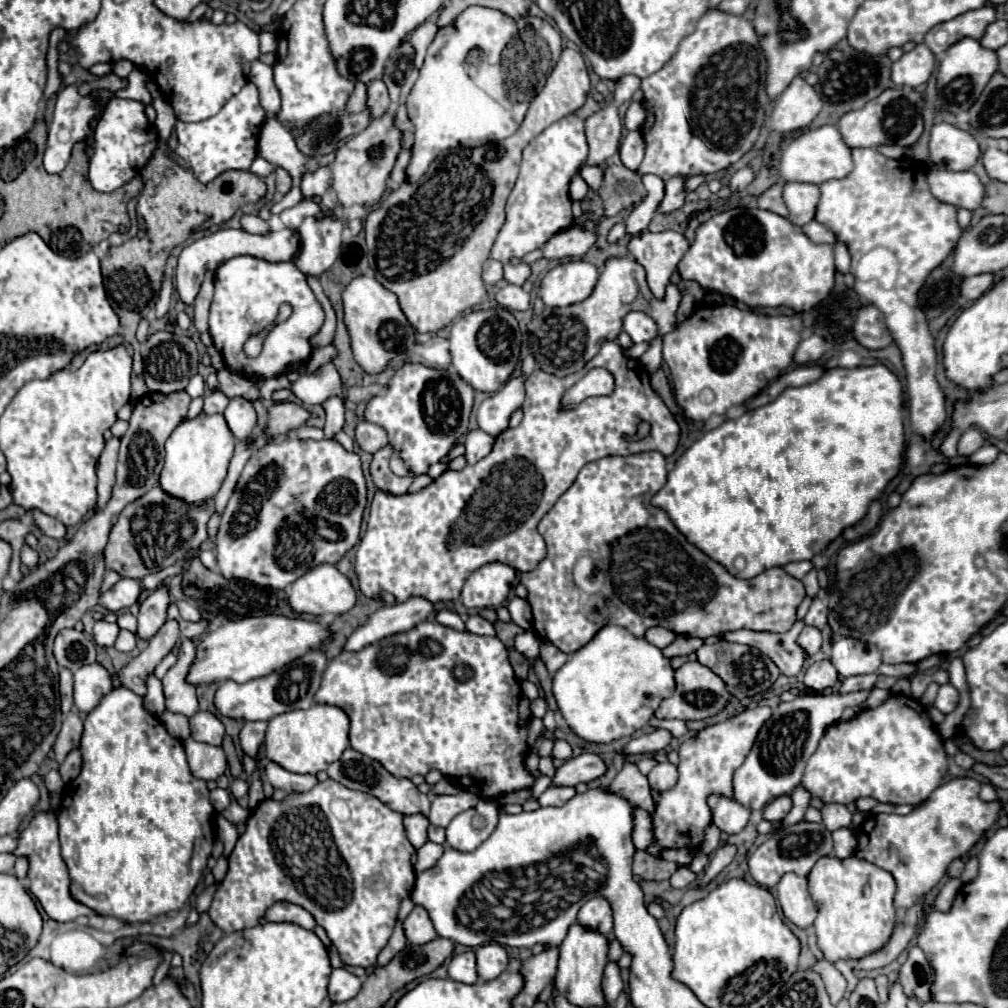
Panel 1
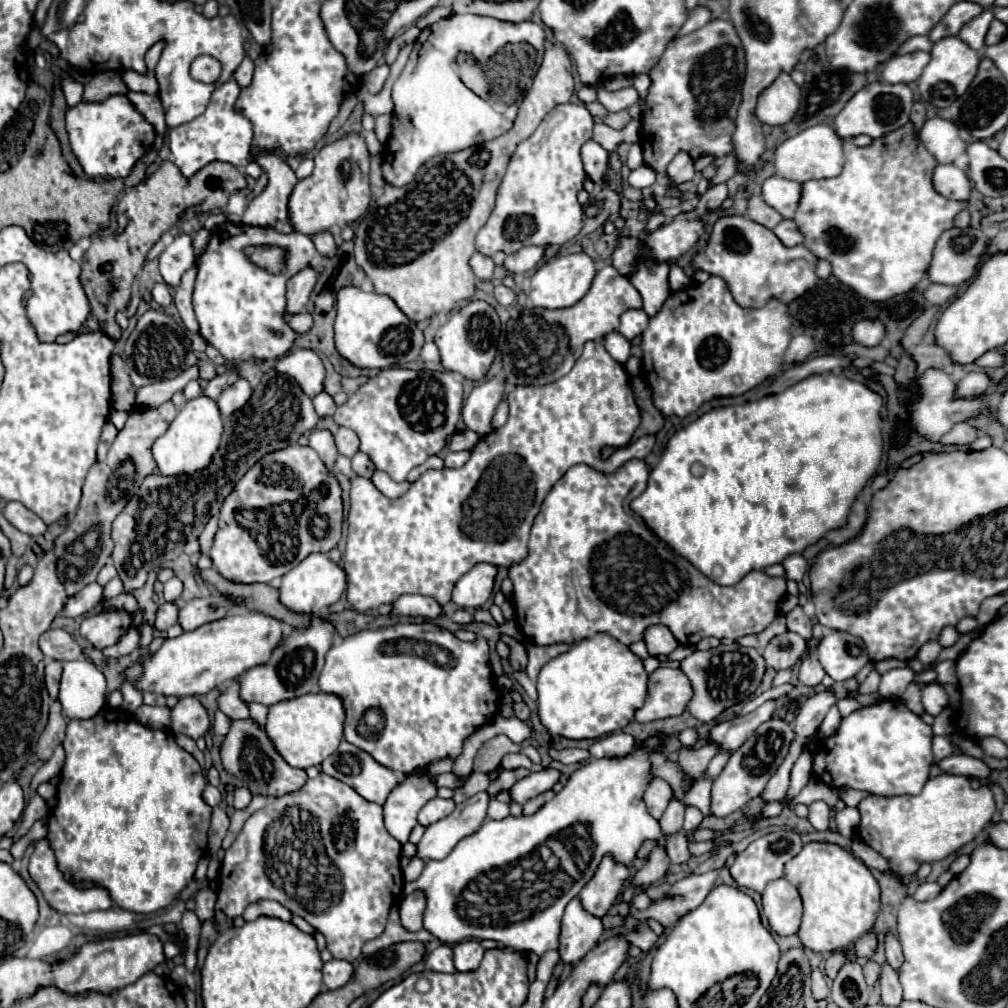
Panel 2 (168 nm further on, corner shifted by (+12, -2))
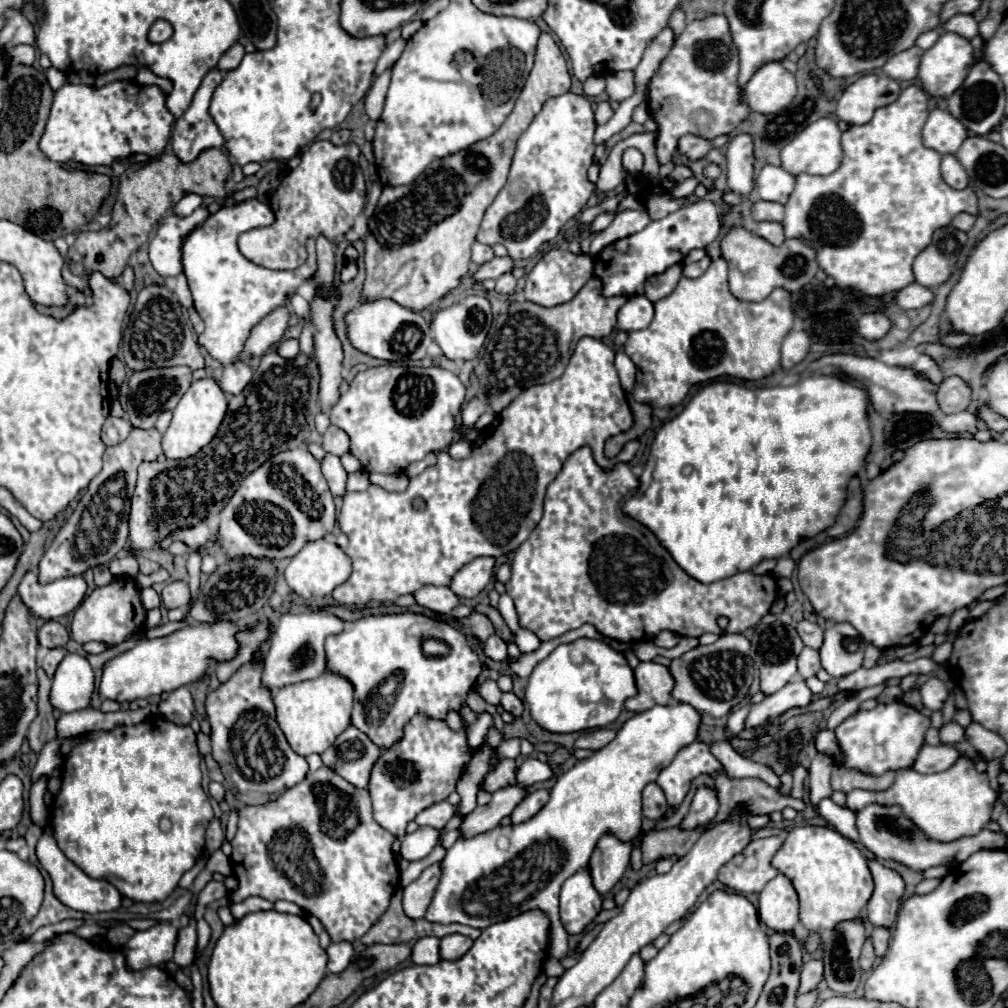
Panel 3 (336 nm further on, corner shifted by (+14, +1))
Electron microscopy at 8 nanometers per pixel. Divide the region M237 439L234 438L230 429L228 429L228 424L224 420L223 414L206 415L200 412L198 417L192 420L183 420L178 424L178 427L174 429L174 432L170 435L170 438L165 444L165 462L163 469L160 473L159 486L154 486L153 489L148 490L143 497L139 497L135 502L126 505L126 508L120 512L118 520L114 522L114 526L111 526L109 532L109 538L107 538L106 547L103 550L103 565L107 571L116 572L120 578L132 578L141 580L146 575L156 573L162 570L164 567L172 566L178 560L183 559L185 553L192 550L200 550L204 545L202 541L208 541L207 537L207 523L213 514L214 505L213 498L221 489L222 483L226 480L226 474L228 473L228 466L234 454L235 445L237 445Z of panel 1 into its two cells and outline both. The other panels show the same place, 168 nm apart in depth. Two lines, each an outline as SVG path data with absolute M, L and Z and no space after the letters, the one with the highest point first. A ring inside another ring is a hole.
M200 412L192 420L183 420L165 444L165 462L159 478L162 492L193 508L202 508L209 500L213 500L226 480L237 442L223 414L206 415Z
M154 486L143 497L126 505L114 526L111 526L103 550L105 569L118 573L120 578L141 580L146 575L172 566L183 559L190 549L198 551L204 547L202 541L208 541L207 523L213 510L213 500L209 500L202 508L193 508L163 493L159 486Z

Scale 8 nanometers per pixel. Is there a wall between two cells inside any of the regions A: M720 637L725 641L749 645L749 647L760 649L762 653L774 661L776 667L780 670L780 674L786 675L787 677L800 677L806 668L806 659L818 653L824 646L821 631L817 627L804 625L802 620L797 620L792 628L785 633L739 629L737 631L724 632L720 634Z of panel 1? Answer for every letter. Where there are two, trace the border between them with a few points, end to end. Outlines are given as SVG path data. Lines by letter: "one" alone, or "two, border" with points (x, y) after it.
A: two, border (804, 625), (797, 637), (797, 642), (809, 655)

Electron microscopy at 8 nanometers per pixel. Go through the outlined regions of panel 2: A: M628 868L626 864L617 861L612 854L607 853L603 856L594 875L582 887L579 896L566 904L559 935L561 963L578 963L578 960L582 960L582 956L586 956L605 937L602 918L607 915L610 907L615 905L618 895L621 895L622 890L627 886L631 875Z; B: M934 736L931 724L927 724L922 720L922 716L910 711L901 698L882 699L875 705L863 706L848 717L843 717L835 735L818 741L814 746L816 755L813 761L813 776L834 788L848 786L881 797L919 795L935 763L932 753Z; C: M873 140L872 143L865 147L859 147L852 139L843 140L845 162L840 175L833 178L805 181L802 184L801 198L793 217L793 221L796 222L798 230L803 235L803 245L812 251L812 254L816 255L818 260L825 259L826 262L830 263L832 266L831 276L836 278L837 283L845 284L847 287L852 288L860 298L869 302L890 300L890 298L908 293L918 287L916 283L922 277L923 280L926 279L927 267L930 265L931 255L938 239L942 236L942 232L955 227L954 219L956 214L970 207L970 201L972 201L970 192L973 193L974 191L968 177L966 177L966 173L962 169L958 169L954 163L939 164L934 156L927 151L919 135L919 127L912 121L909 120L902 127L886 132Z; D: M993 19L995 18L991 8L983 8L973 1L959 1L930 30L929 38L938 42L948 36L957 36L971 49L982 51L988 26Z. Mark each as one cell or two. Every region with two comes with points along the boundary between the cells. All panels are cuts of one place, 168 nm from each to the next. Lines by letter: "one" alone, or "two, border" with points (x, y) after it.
A: two, border (579, 896), (581, 904), (601, 918)
B: one
C: two, border (938, 163), (932, 174), (933, 188), (948, 198), (969, 202)
D: two, border (983, 8), (958, 31), (957, 35)

